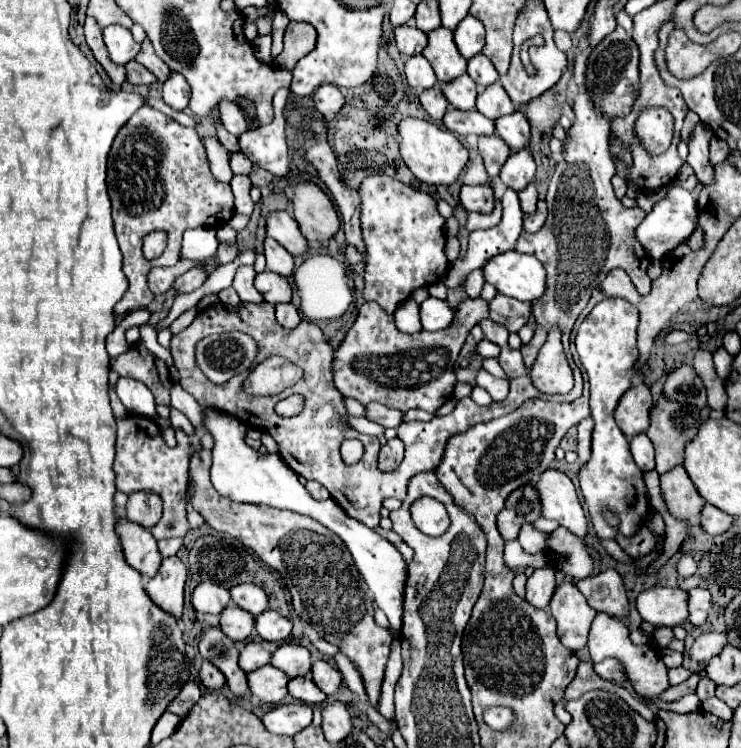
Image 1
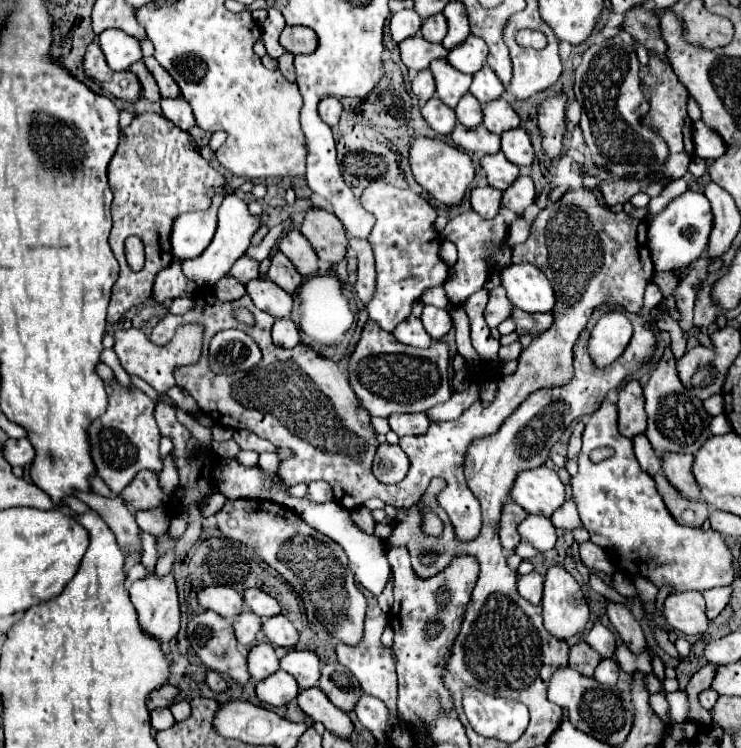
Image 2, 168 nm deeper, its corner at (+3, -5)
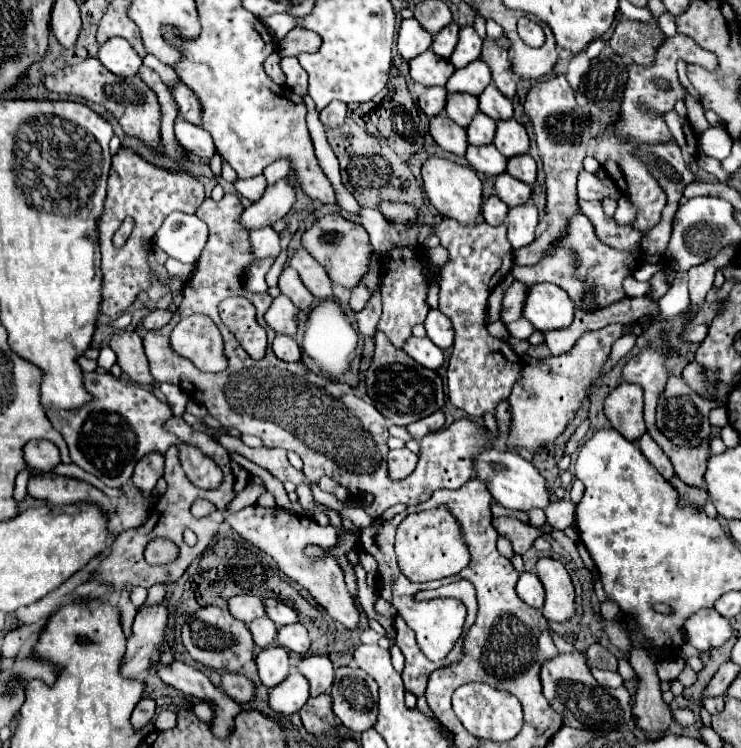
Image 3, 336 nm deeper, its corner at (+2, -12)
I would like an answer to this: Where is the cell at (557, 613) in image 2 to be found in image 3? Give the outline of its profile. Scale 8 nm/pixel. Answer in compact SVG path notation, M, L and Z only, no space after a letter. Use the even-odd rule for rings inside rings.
M540 558L536 562L536 574L546 590L546 602L542 606L546 620L570 620L574 614L574 586L564 564L554 558Z

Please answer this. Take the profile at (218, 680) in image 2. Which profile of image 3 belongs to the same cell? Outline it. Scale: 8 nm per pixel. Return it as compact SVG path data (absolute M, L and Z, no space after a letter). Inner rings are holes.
M224 672L220 688L226 696L230 696L238 704L246 704L246 702L254 700L254 696L256 696L256 684L250 678L246 678L244 674Z

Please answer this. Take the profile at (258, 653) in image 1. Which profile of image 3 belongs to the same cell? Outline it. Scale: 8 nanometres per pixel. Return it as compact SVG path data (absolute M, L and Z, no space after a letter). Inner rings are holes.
M270 646L270 648L260 650L256 664L258 664L260 680L268 688L274 688L282 680L286 680L290 672L290 654L282 646Z

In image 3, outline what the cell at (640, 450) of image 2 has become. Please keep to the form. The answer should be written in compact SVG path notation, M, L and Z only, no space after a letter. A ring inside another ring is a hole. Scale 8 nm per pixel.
M644 434L640 440L638 440L638 446L640 446L640 450L644 452L644 456L658 468L658 472L666 478L666 480L670 480L672 476L674 476L674 468L672 468L672 462L670 462L670 458L662 452L662 448L650 438L650 434Z

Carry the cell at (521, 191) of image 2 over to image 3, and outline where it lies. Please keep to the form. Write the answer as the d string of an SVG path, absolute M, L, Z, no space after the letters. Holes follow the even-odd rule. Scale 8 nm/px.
M532 202L522 204L522 208L512 208L504 224L508 228L508 242L512 250L520 250L536 238L534 230L538 224L538 210Z

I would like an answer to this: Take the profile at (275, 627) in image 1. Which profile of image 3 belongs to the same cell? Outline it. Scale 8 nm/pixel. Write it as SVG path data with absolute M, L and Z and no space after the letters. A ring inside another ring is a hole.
M296 622L296 624L288 624L278 628L278 644L284 646L290 652L298 652L298 654L306 654L310 648L310 638L308 638L308 630Z

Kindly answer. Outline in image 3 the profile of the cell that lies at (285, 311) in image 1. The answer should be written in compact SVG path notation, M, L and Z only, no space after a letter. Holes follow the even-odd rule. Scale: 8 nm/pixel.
M278 334L272 342L272 350L284 362L298 362L300 360L300 346L296 344L296 340L292 336Z

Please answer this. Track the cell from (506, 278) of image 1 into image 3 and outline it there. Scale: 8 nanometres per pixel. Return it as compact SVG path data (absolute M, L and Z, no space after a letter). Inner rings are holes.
M534 284L530 286L524 316L534 324L536 330L562 330L574 320L572 298L556 284Z

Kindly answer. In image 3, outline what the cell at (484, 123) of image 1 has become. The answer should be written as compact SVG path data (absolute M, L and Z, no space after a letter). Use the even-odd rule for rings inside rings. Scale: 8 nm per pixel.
M490 144L490 148L468 146L466 160L470 162L472 168L476 168L478 172L482 172L486 176L498 176L498 174L506 172L506 162L508 162L492 144Z

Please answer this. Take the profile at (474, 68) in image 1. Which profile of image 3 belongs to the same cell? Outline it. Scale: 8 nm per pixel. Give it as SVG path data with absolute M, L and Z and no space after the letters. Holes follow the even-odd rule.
M492 84L482 92L482 96L478 100L480 100L480 110L496 122L498 120L510 120L514 114L512 102Z

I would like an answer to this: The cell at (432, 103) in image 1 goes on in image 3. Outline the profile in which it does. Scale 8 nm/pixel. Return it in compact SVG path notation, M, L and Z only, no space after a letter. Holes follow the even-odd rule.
M446 114L434 116L434 120L430 120L430 134L436 140L436 144L446 152L452 152L458 156L466 154L466 148L468 148L466 130L454 124Z

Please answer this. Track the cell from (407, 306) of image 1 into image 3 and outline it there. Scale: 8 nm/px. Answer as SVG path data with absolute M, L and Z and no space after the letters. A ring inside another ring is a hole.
M410 338L404 346L404 352L408 356L412 356L418 364L422 364L424 368L432 368L438 370L444 364L444 352L432 344L432 340L428 338Z

